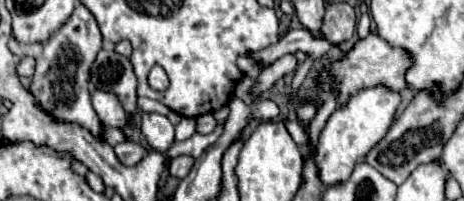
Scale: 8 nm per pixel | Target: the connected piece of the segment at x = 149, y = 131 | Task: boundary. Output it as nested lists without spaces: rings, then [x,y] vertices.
[[[141,113],[141,133],[157,151],[167,151],[175,141],[175,129],[171,121],[159,113]]]

